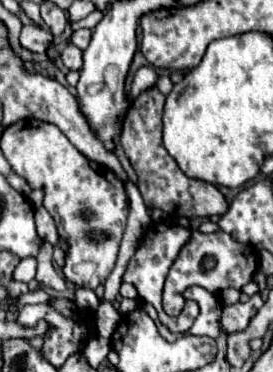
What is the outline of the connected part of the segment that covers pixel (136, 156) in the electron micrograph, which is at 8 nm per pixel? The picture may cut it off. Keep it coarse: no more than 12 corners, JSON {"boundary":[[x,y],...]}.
{"boundary":[[153,86],[125,114],[121,146],[147,208],[175,218],[227,212],[223,194],[183,174],[161,140]]}

